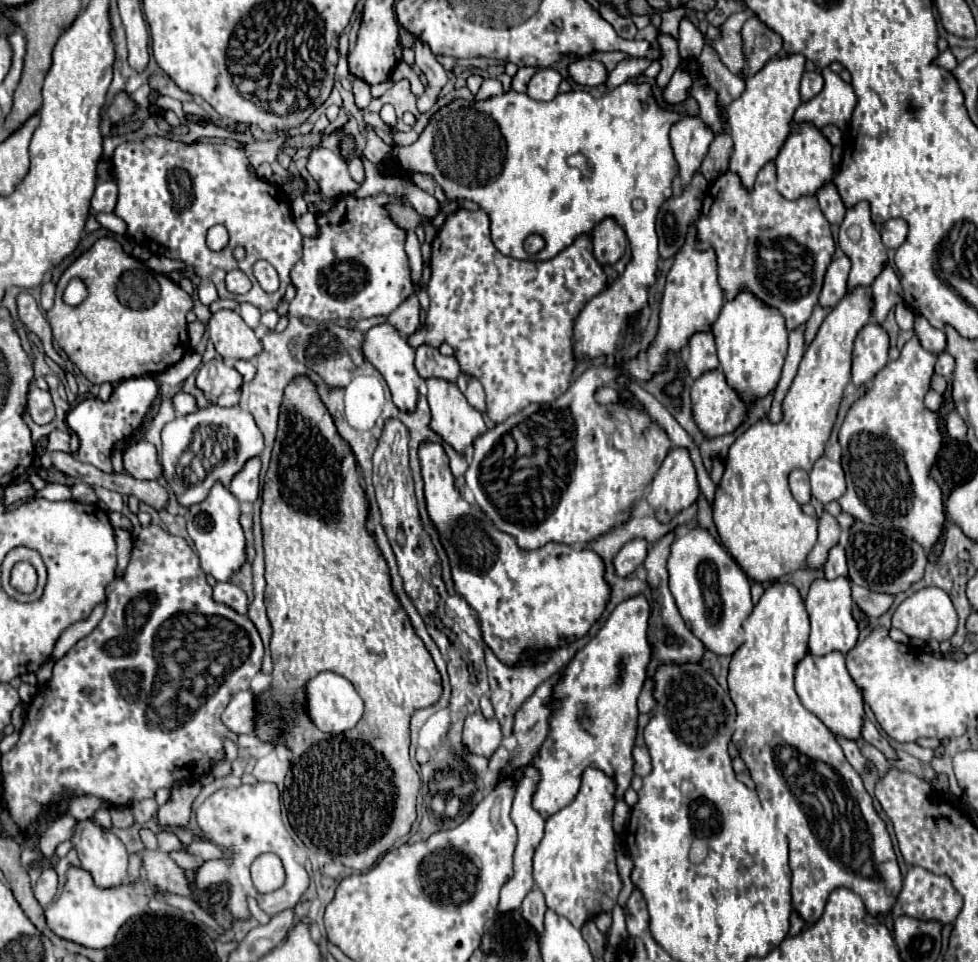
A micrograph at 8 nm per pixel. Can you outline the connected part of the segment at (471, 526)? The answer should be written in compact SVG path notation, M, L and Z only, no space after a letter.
M423 441L419 447L419 463L427 513L431 523L437 527L441 545L449 557L455 591L475 611L481 639L495 653L495 657L509 667L517 665L521 659L527 659L529 665L537 665L549 659L549 651L587 635L611 599L611 585L605 581L603 559L593 549L575 549L563 543L547 543L535 551L519 549L515 537L495 529L491 519L475 503L465 501L465 497L459 493L455 487L455 475L449 469L449 457L441 443Z

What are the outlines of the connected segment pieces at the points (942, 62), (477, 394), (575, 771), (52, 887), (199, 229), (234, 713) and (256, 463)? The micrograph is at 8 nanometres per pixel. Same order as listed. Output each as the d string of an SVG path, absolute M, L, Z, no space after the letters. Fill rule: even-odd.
M947 49L947 51L941 51L941 53L939 53L939 57L935 59L935 65L943 67L943 69L947 69L947 71L953 71L953 69L957 67L957 61L955 61L953 53Z
M459 373L457 377L457 385L461 389L461 393L467 397L469 405L473 405L477 411L485 411L485 391L483 385L479 383L479 379L467 375L467 373Z
M643 595L627 599L615 607L599 633L579 649L573 659L565 665L567 673L563 673L563 681L555 685L555 693L559 693L559 705L555 705L555 713L551 713L551 733L539 747L537 755L531 759L531 765L539 773L537 789L533 793L533 809L543 817L551 817L565 805L573 801L579 791L581 775L587 767L595 767L603 771L607 777L615 781L615 799L623 799L625 791L633 779L633 745L637 737L637 697L641 693L645 681L645 669L651 661L651 647L647 643L647 621L649 621L649 601Z
M51 867L43 869L43 873L41 873L39 881L35 883L33 891L35 891L35 899L43 907L47 907L53 901L55 893L57 893L57 873L55 873L55 869L51 869Z
M155 135L155 137L143 139L141 143L119 145L115 149L113 165L115 165L117 185L119 185L119 203L115 207L115 215L127 223L129 235L135 239L137 245L149 247L149 251L153 255L165 255L169 259L177 259L177 261L183 261L185 265L193 267L197 277L211 279L215 283L221 299L251 303L251 305L259 307L261 313L277 309L279 301L283 299L287 285L291 283L289 271L301 257L301 249L303 249L301 239L303 237L293 223L293 211L291 211L289 199L271 183L251 175L249 159L245 157L243 149L237 149L233 145L227 145L227 143L191 143L191 145L187 145L187 143L177 143L177 141L167 139L167 137ZM213 225L225 225L225 229L229 231L229 243L221 253L213 253L205 243L207 229ZM237 245L243 245L247 251L243 263L237 263L233 259L233 249ZM259 259L269 261L277 269L279 279L281 279L277 293L265 293L259 287L257 279L253 277L251 267ZM231 269L241 269L251 279L255 293L245 293L245 295L229 293L225 289L225 275Z
M239 691L223 711L223 725L237 735L253 733L253 703L255 695L251 691Z
M251 457L247 465L233 477L229 489L239 501L249 501L253 503L259 497L259 469L261 469L261 459Z

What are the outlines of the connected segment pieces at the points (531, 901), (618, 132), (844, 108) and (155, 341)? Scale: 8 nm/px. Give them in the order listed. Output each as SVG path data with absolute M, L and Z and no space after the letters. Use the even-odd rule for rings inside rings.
M531 889L527 893L527 897L523 899L523 905L521 905L521 911L523 911L523 917L525 921L537 931L541 933L543 931L543 915L545 915L545 899L543 899L543 893L539 889Z
M623 83L599 97L599 101L585 91L559 93L553 101L547 103L535 101L525 93L507 91L487 101L471 101L467 105L463 99L457 99L451 105L439 109L431 117L417 143L413 143L411 147L393 147L393 159L403 171L427 173L445 189L447 205L443 213L433 219L435 227L441 227L445 217L457 209L457 199L471 199L483 211L487 211L491 219L493 245L503 255L511 255L515 259L547 261L567 245L571 245L575 237L583 233L589 235L603 219L615 219L617 225L627 233L631 260L616 281L601 293L601 297L593 297L585 305L575 321L575 355L595 359L615 353L617 347L633 331L633 321L649 305L651 289L657 281L655 273L659 261L655 219L659 213L659 205L663 205L663 201L671 197L675 179L669 129L683 117L685 113L681 111L661 107L649 83ZM575 153L583 153L589 157L593 165L589 177L585 177L579 169L567 165L567 157ZM633 199L641 199L645 203L645 211L635 211L631 205ZM533 233L545 239L545 249L537 255L529 255L523 249L525 237Z
M829 66L821 73L824 79L823 91L819 93L819 97L813 97L811 101L803 103L795 111L793 121L799 125L815 125L819 129L825 125L835 125L841 131L845 131L851 121L851 113L857 105L855 91L851 83L845 83Z
M103 237L75 259L57 281L55 305L47 313L47 321L51 323L53 339L91 383L117 385L131 377L159 375L187 353L185 315L191 311L193 301L167 275L155 273L153 277L153 273L123 253L115 239ZM71 279L81 279L87 285L87 299L75 307L63 301L65 285Z

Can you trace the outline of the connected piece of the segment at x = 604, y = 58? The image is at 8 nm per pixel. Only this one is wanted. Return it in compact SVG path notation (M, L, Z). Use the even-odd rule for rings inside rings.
M613 51L613 53L595 53L593 57L595 57L597 61L601 61L601 63L605 65L605 69L607 69L607 71L613 71L613 69L615 69L615 65L617 65L619 61L627 59L629 55L619 53L619 51Z

